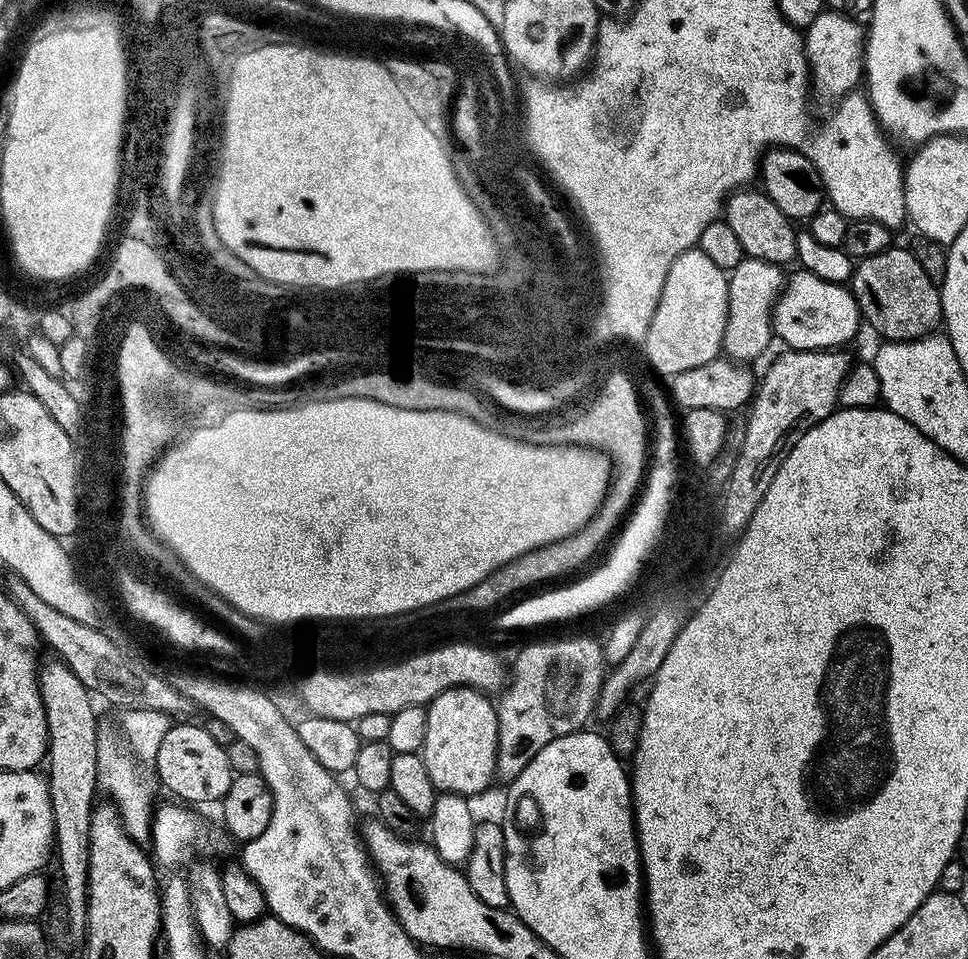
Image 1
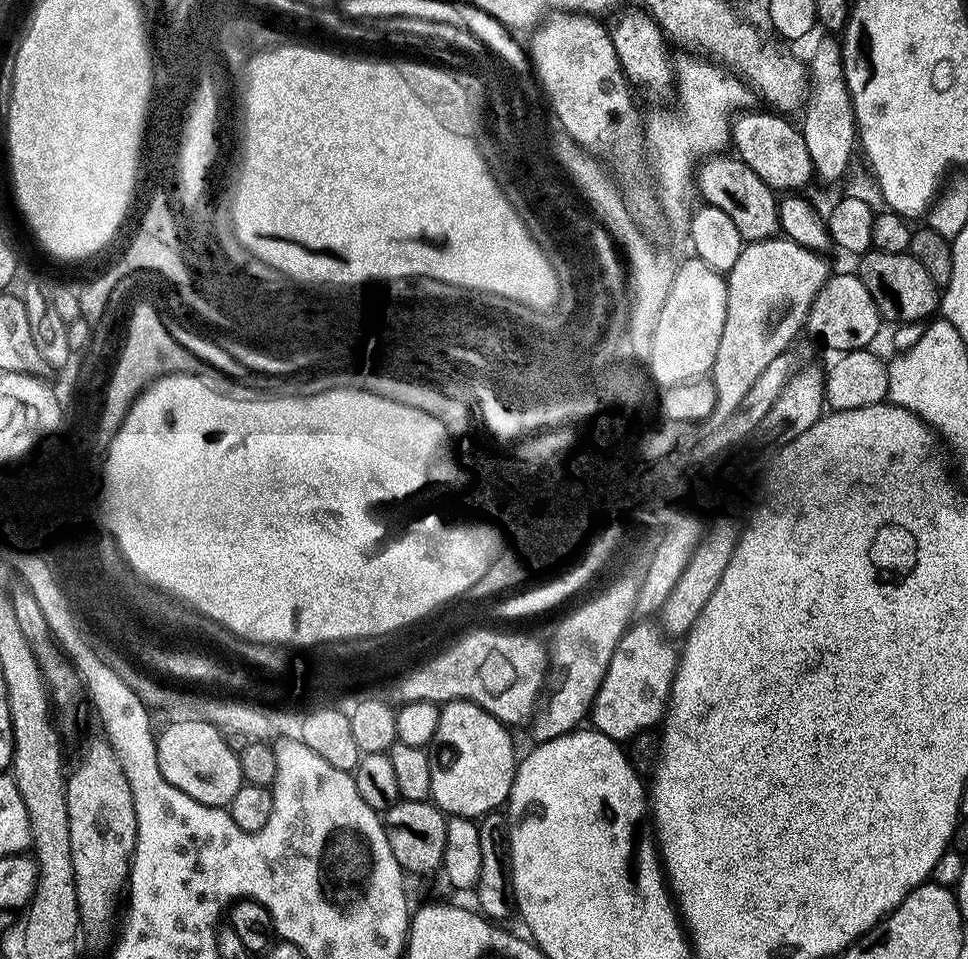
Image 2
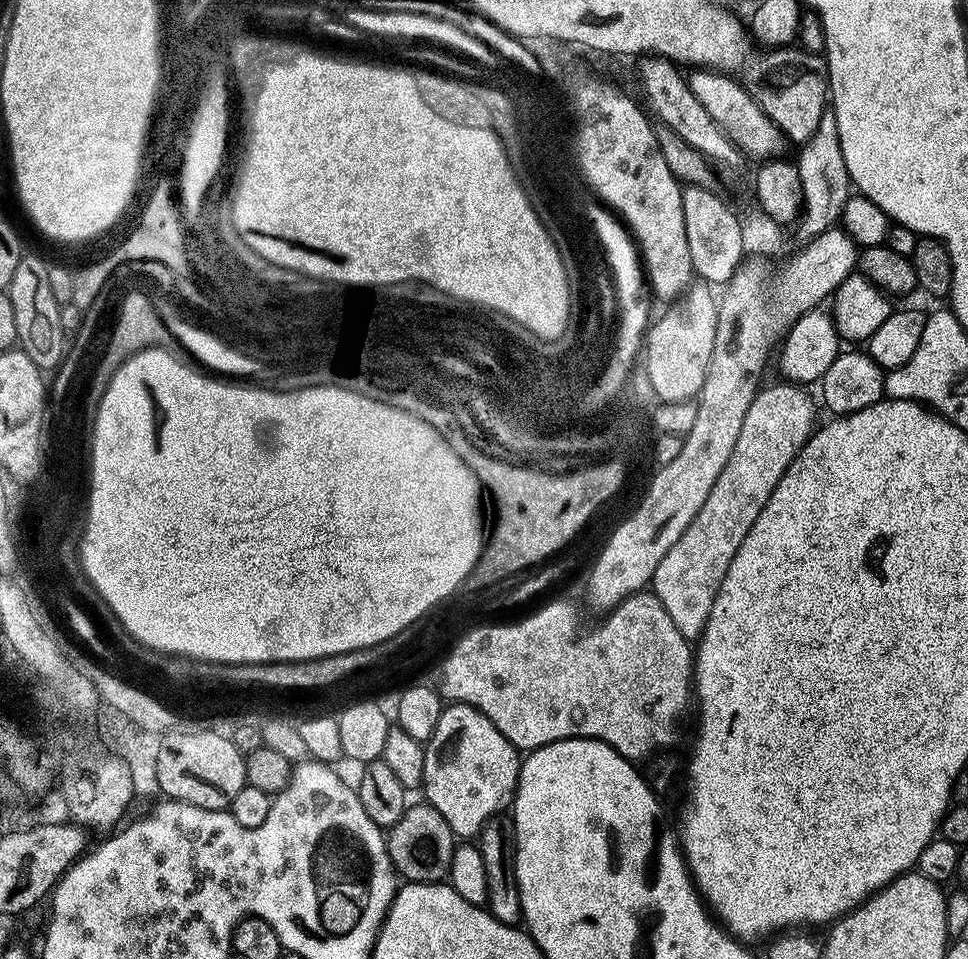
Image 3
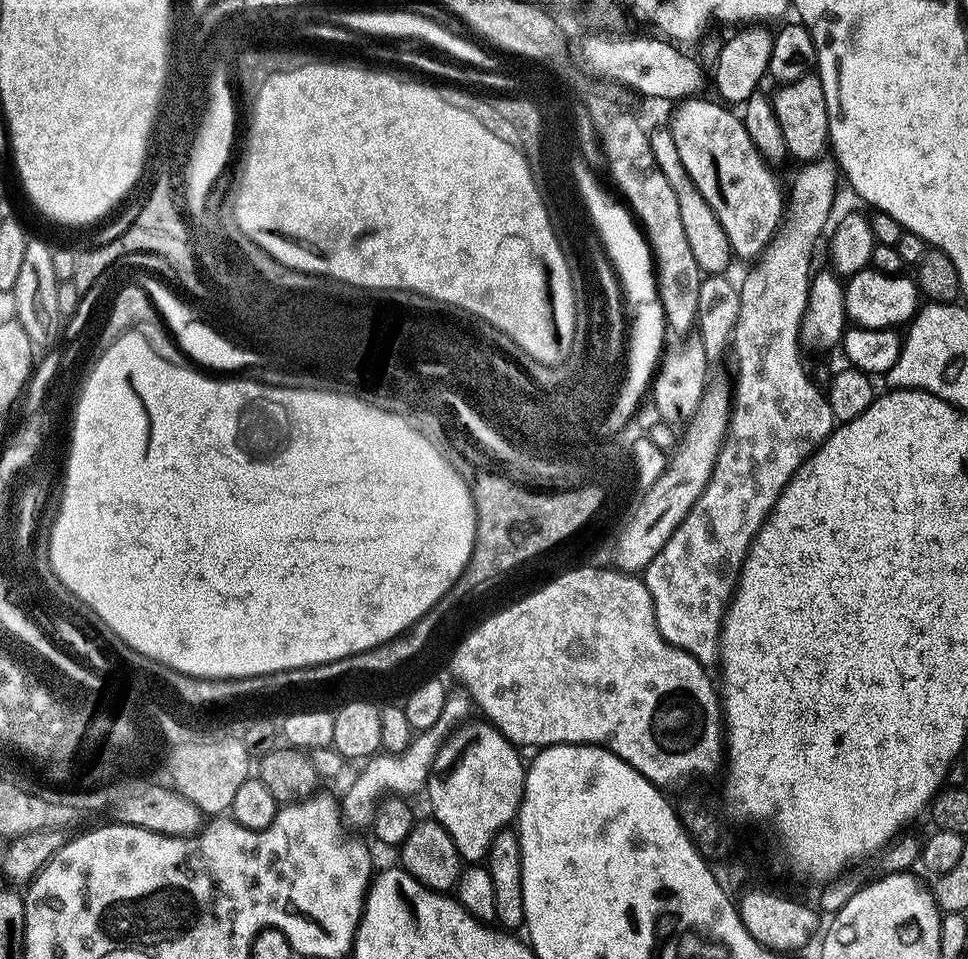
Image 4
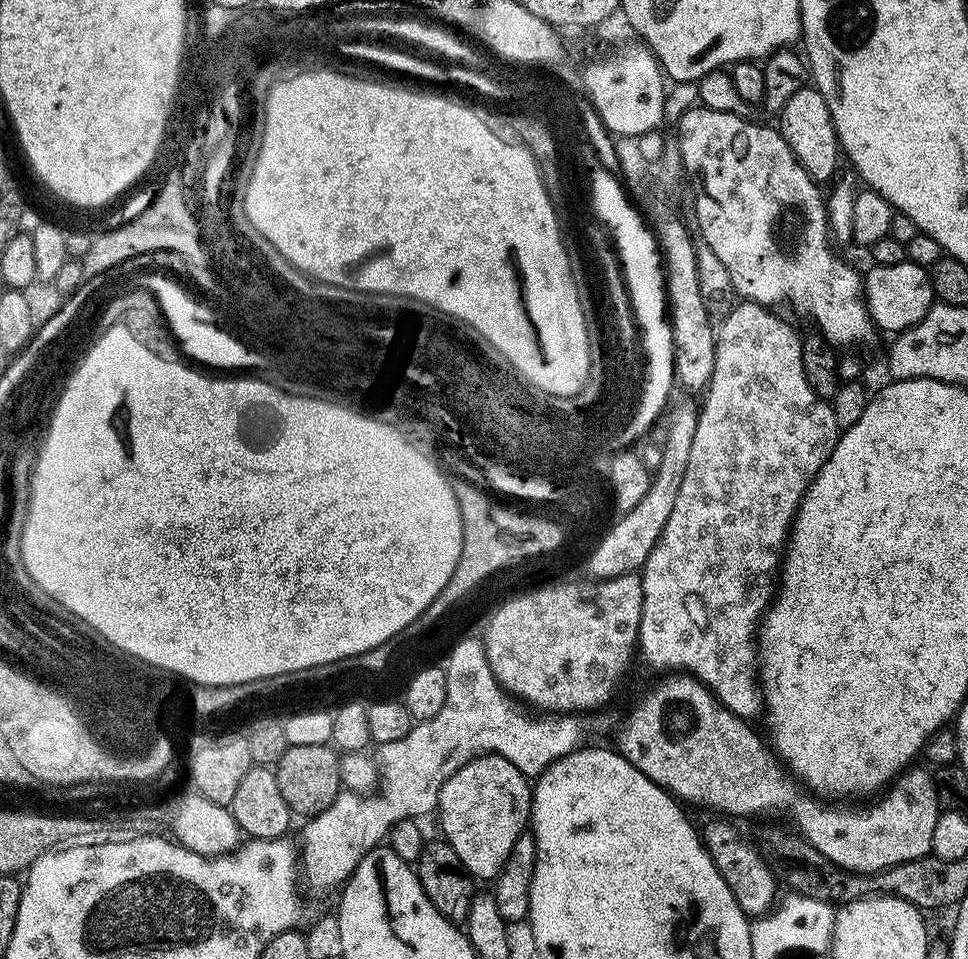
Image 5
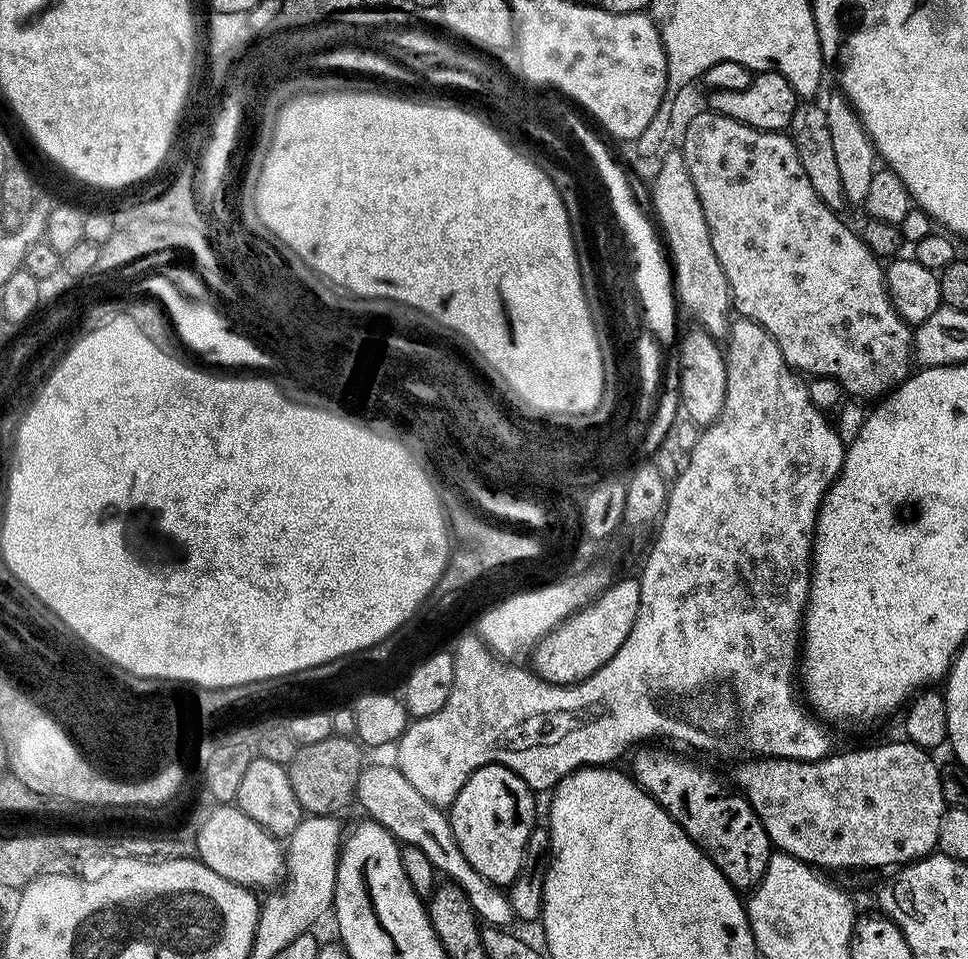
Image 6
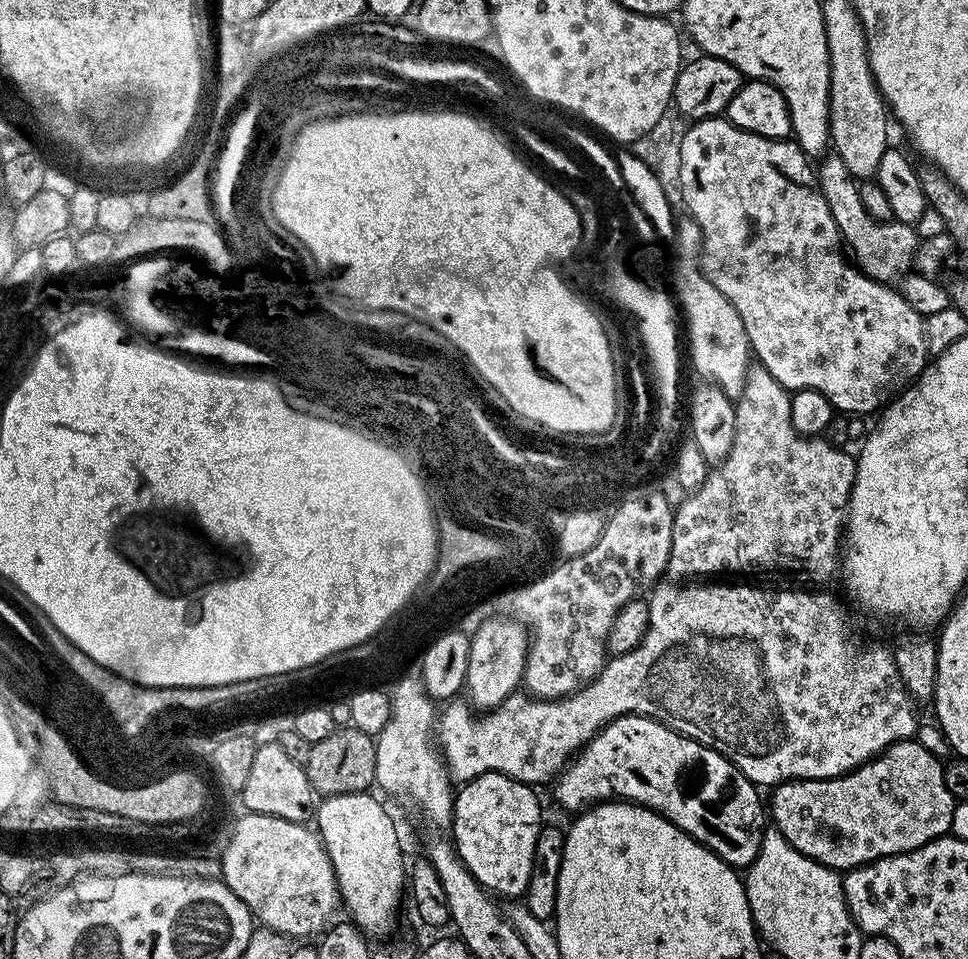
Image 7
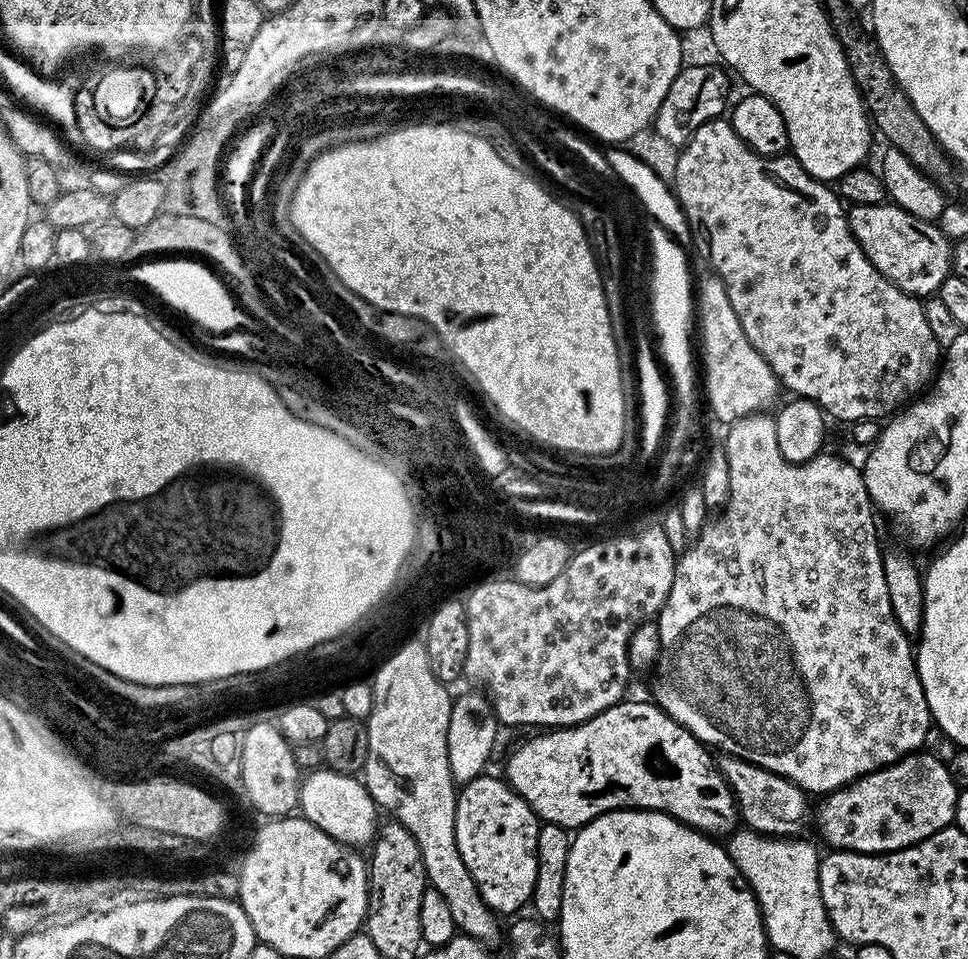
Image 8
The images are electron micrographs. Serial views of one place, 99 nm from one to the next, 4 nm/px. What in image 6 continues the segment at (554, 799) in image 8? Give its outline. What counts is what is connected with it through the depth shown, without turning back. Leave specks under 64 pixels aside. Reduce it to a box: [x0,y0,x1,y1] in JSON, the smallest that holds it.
[631,746,774,889]

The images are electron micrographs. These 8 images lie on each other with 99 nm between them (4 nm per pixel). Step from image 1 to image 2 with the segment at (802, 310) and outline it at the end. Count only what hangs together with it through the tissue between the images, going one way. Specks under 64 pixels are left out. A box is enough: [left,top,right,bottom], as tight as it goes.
[806,271,882,354]

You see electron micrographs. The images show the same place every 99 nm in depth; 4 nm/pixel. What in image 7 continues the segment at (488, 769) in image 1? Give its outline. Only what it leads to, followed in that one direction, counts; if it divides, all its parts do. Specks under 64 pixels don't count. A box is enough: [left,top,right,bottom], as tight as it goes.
[450,772,542,898]

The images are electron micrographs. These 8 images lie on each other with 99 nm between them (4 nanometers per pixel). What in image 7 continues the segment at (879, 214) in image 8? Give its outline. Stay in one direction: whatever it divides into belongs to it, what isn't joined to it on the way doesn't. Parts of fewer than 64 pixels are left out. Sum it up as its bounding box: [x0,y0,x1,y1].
[816,155,921,282]

